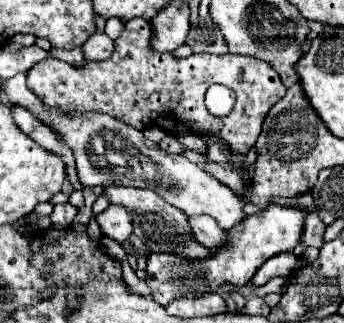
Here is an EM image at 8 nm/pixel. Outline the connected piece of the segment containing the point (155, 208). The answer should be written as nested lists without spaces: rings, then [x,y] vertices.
[[[108,185],[104,187],[104,195],[112,205],[124,205],[128,211],[134,213],[132,227],[134,235],[144,243],[148,251],[160,251],[160,253],[176,253],[180,257],[188,259],[204,259],[210,255],[210,249],[200,245],[194,237],[192,231],[188,229],[188,217],[180,213],[180,209],[160,201],[154,191],[148,189],[136,189],[136,187],[118,187],[118,185]]]

